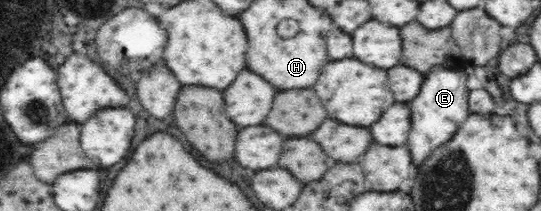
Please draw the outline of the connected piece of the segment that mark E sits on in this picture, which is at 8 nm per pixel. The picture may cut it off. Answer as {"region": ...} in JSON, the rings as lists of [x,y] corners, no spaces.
{"region":[[[436,66],[426,76],[420,94],[408,104],[410,110],[412,110],[412,132],[407,138],[407,144],[412,156],[412,162],[416,166],[420,166],[430,156],[432,150],[446,144],[446,140],[454,134],[456,124],[460,126],[468,118],[470,110],[468,110],[466,78],[468,76],[464,72],[454,72],[454,70]]]}

